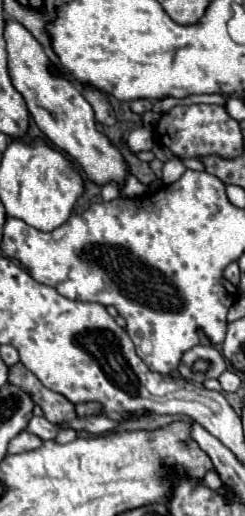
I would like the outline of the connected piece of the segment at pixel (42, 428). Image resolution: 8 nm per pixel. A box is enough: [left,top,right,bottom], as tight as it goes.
[27,417,61,441]

